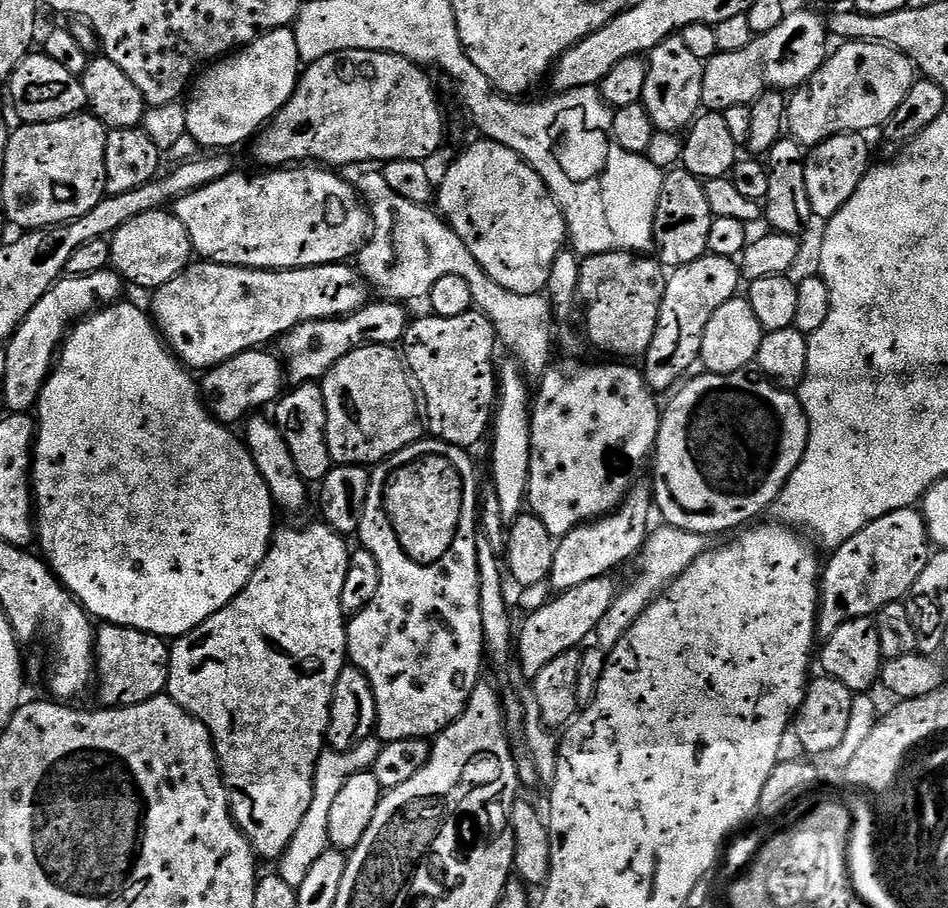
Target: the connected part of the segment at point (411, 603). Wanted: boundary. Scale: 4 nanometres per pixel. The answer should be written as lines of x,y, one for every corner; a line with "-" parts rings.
449,444
439,449
438,455
450,462
450,465
460,472
461,478
464,480
464,505
462,506
461,522
457,528
457,536
453,540
453,544
447,550
446,554
440,561
432,565
420,565
414,563
407,556
406,550
400,545
399,535
395,533
394,526
388,517
385,508
384,495
385,488
388,486
389,476
391,473
405,464
417,459
418,453
415,447
404,448
398,454
394,454
389,460
385,460
383,464
377,464
371,469
372,485
368,491
366,498
366,510
362,512
362,526
358,533
359,547
365,548
370,554
374,554
374,560
378,562
380,570
380,581
378,582
378,594
374,594
374,602
370,602
370,606
366,606
358,613
357,616
351,617
347,621
348,625
348,655
351,667
362,670
362,674
366,674
366,678
370,682
370,686
374,690
374,698
376,699
376,730
375,735
381,736
384,742
402,739
425,739
435,738
440,735
444,729
449,728
455,720
464,713
464,709
468,706
470,694
475,690
476,685
481,683
480,667
486,664
486,653
484,650
484,635
482,634
482,610
480,609
480,575
478,574
478,546
476,545
476,537
478,535
478,517
481,515
481,499
482,492
476,485
476,468
472,464
464,466
465,449

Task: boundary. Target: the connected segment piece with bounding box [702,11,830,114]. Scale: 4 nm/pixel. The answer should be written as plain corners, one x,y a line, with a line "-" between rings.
789,11
782,26
774,26
765,36
756,36
746,50
717,52
707,60
702,78
703,107
728,114
731,108
752,105
763,92
801,88
828,59
828,40
830,33
823,15

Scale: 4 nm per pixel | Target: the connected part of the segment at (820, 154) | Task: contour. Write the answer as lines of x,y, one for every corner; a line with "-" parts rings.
841,132
839,136
831,136
829,140
817,144
807,153
804,162
806,166
806,194
810,194
810,210
817,221
826,222
831,216
838,214
838,210
842,210
842,206
846,206
846,202
850,202
850,198
858,190
862,178
870,171
868,144
864,140
867,139
863,135
854,132

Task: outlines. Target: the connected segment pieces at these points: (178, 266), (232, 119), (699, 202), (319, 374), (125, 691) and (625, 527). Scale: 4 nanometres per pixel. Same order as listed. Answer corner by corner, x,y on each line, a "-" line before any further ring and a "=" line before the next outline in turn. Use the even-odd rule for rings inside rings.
157,210
138,214
126,222
110,237
112,246
111,267
119,272
129,285
155,290
181,276
194,256
192,239
182,222
171,211
=
279,28
260,36
253,44
246,44
243,48
215,61
211,66
205,67
195,77
186,100
188,135
204,150
232,150
228,148
234,147
235,144
247,145
272,117
282,110
282,106
286,106
301,75
302,63
292,28
=
677,166
665,175
654,218
654,252
665,269
675,270
702,258
708,252
710,226
714,217
702,181
=
370,302
353,316
345,316
339,320
315,320
299,324
294,331
289,332
282,340
287,379
293,385
320,382
340,359
356,348
365,348
367,344
399,345
410,327
410,315
404,309
407,307
400,302
380,303
384,304
=
104,624
95,629
96,633
96,679
94,692
100,695
104,708
129,708
146,702
155,696
165,695
168,687
169,645
161,637
117,624
=
637,486
615,512
581,524
568,535
559,537
550,577
550,584
556,587
555,591
562,593
574,586
582,586
582,582
615,573
619,564
626,563
631,556
632,559
639,557
640,549
647,542
654,524
652,512
654,516
654,493
651,487

